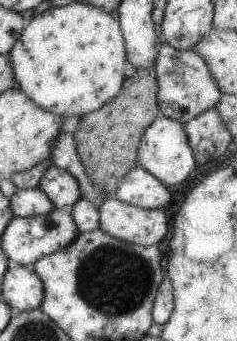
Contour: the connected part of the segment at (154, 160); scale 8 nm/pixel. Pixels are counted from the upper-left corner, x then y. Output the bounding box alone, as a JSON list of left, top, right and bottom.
[138,116,196,188]

